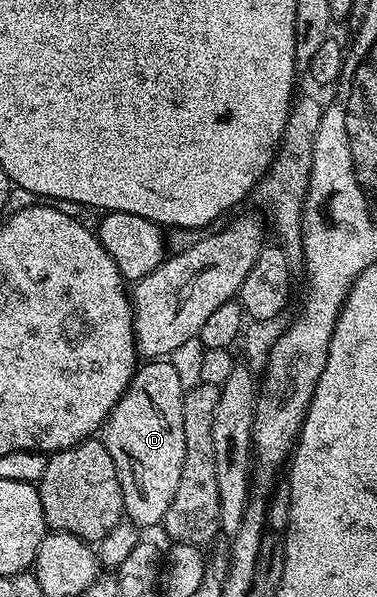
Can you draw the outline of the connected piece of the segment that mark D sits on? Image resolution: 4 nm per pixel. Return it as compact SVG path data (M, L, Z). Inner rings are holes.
M147 360L135 369L130 386L123 391L122 398L114 404L100 430L100 439L108 447L108 455L112 455L112 463L116 463L116 475L122 488L122 507L125 516L139 527L161 526L168 511L168 503L172 503L172 495L176 495L176 487L180 487L180 471L184 468L183 396L184 390L172 361Z

